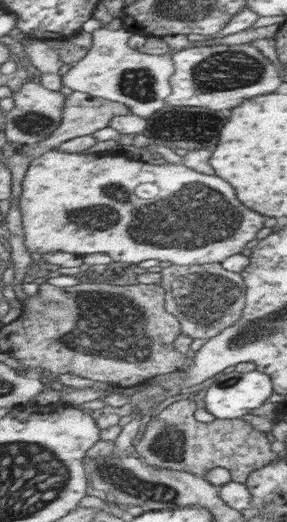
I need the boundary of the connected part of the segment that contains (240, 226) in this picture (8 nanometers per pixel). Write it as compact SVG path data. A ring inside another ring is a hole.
M51 150L29 163L22 183L19 210L25 246L29 253L109 253L115 263L141 263L157 259L170 261L173 266L221 264L228 257L243 253L247 243L257 239L259 231L265 227L266 218L262 213L249 209L229 183L217 173L201 173L185 163L149 163L125 155L99 157L99 152Z

